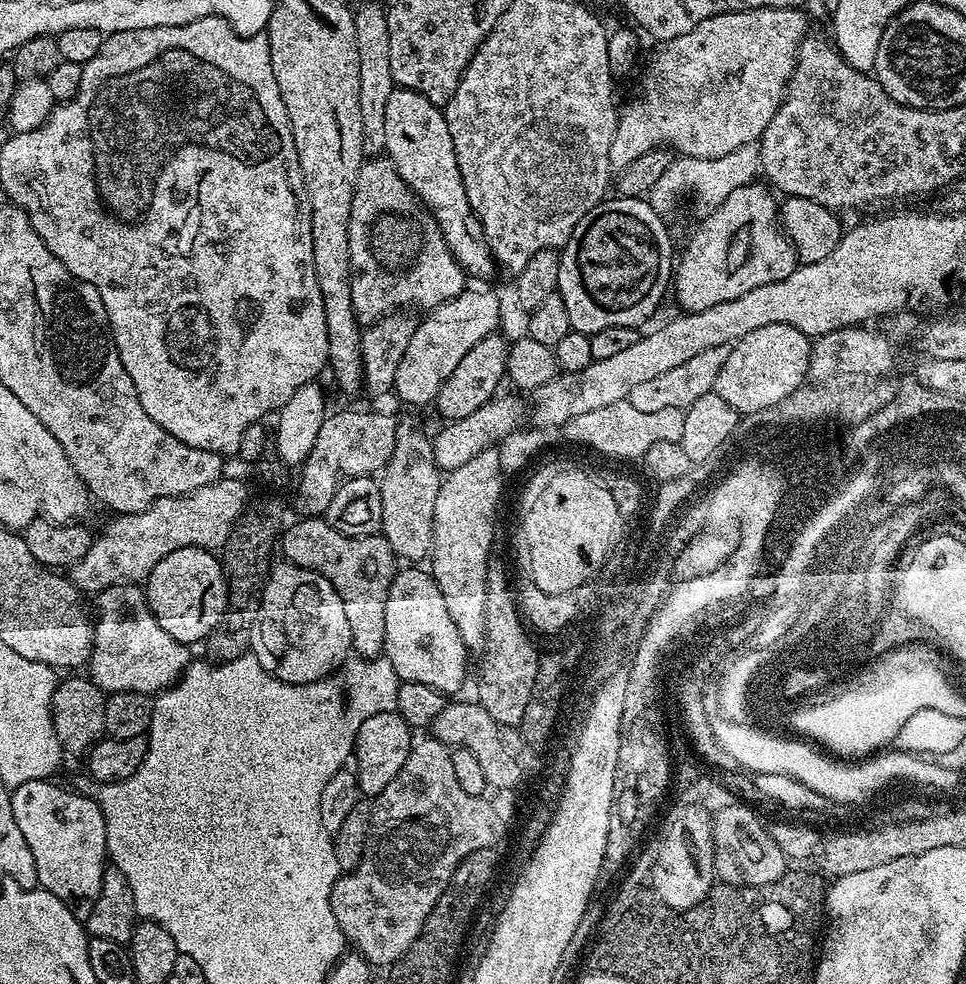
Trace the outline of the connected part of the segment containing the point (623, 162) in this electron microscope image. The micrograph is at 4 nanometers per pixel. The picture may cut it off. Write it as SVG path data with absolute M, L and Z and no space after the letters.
M759 8L758 10L727 12L718 14L714 18L699 20L694 30L690 30L690 34L682 34L673 40L663 41L657 47L660 49L653 54L652 61L645 66L644 73L642 73L643 68L639 73L639 76L641 75L640 100L632 100L625 108L623 105L619 109L614 142L610 146L610 162L613 169L623 170L626 166L630 166L630 162L634 162L634 158L642 158L642 154L655 148L669 148L681 156L690 158L722 158L722 154L730 154L730 150L738 150L738 146L756 144L760 135L766 130L766 126L770 126L778 106L784 101L784 94L788 90L792 72L796 69L797 60L800 59L800 43L804 41L805 36L809 35L808 20L802 13L800 8Z

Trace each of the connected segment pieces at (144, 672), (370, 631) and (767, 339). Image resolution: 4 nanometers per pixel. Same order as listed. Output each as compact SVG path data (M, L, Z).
M136 582L115 584L95 597L92 657L86 665L90 679L105 693L159 694L171 688L190 663L189 645L178 642L158 626L145 589Z
M310 516L283 529L278 548L284 551L283 559L322 574L338 590L350 625L352 652L366 660L377 659L386 642L386 598L398 571L397 554L383 535L347 536L320 516Z
M789 324L762 326L762 330L754 330L731 345L714 390L738 414L748 406L763 409L777 404L783 394L799 390L801 377L808 374L812 345L807 334Z

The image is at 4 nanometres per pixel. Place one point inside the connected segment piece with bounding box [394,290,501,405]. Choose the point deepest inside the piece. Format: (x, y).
(439, 342)

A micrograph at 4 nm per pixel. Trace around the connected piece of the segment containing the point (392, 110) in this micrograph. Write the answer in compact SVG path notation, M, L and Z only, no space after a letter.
M393 87L390 99L386 101L386 142L384 152L391 160L394 170L414 190L414 194L431 212L446 238L446 246L464 268L469 277L488 276L497 271L496 257L484 236L484 227L466 198L466 186L458 168L454 142L446 126L441 105L422 98L409 88Z

